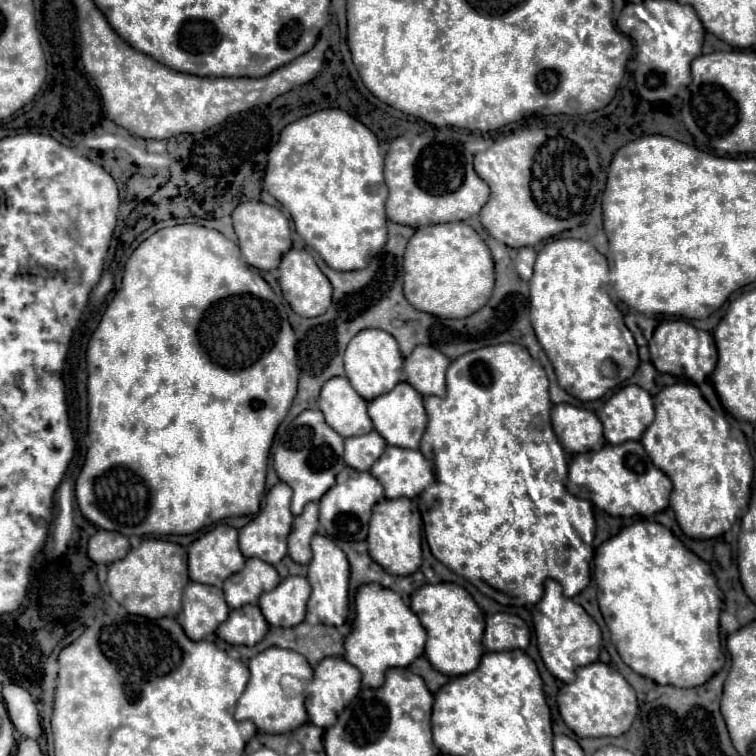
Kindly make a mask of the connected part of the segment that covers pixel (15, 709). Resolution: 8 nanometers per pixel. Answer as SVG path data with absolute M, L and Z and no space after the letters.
M17 684L3 686L3 700L7 706L7 712L11 716L11 722L15 730L23 738L33 738L39 740L41 736L41 724L39 724L39 712L29 696L29 692Z

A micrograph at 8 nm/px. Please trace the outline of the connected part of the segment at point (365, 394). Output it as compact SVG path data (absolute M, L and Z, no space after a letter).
M361 330L345 350L345 372L353 390L365 400L373 400L381 394L391 392L403 378L403 356L395 338L385 330Z

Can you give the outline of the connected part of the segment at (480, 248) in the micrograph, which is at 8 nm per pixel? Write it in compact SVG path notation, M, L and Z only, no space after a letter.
M465 222L417 228L405 250L405 298L437 318L467 318L481 310L493 292L493 258L481 236Z

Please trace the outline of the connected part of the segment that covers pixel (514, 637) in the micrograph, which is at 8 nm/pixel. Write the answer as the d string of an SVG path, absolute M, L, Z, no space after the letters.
M493 614L487 618L483 646L487 652L495 650L525 650L529 644L529 628L515 614Z

